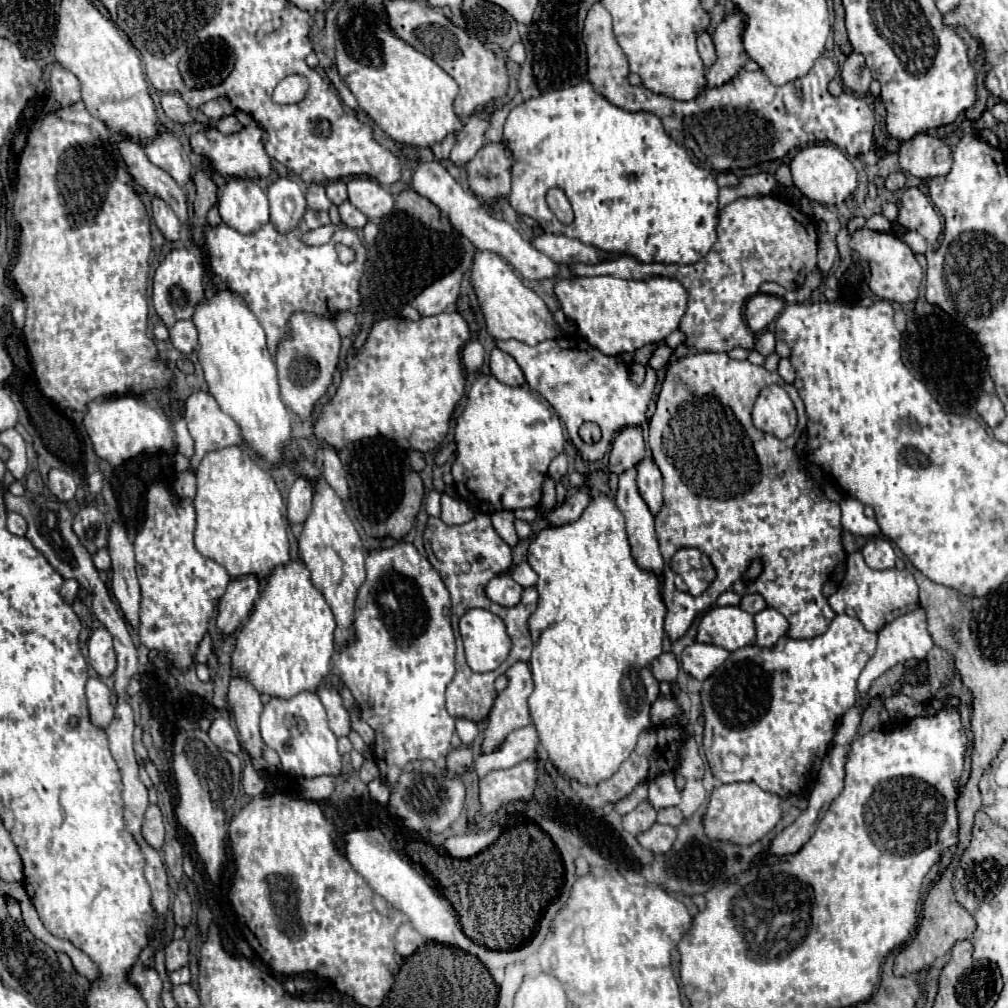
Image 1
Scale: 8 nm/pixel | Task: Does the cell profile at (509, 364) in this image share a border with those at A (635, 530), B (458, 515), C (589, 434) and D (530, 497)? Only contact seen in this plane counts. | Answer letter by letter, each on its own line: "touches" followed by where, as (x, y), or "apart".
A: apart
B: apart
C: apart
D: touches (499, 380)

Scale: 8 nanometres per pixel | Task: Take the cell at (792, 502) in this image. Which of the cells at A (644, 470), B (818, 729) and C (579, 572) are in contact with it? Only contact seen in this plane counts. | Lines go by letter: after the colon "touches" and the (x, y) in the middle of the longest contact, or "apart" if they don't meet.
A: touches (662, 482)
B: touches (813, 636)
C: touches (664, 603)

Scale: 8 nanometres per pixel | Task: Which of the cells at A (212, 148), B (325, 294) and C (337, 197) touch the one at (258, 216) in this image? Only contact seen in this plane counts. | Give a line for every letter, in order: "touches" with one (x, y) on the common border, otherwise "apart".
A: touches (242, 177)
B: touches (241, 232)
C: apart

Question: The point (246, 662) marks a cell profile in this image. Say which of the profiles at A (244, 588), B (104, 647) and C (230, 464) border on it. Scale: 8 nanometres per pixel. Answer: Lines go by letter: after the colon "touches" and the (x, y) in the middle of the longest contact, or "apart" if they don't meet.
A: touches (252, 607)
B: apart
C: touches (275, 568)

